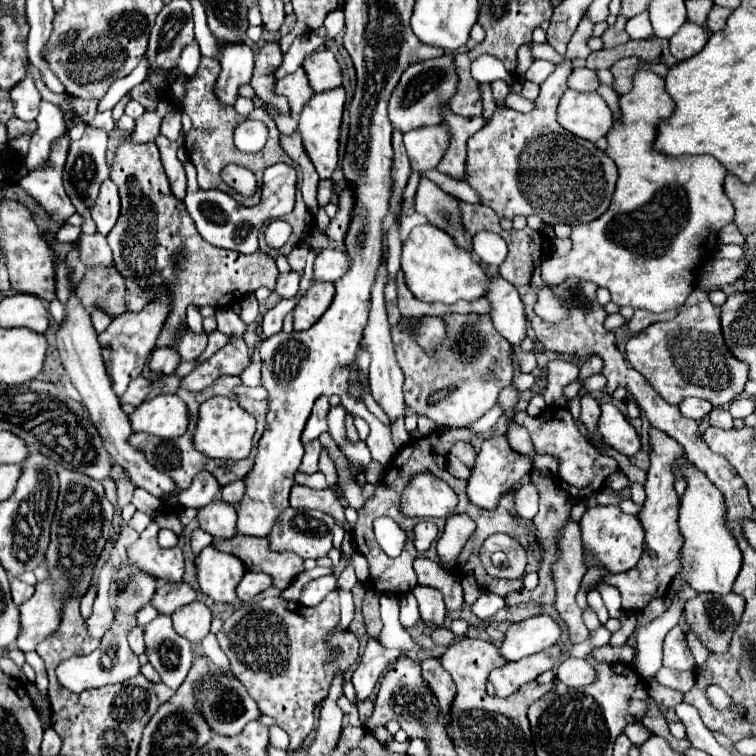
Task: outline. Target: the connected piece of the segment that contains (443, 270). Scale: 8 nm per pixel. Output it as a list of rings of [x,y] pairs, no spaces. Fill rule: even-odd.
[[[426,223],[426,225],[418,225],[410,231],[410,237],[402,243],[402,269],[406,275],[406,285],[408,289],[414,293],[416,299],[420,301],[428,301],[428,303],[446,303],[452,305],[460,299],[466,301],[474,301],[474,299],[482,299],[488,295],[488,285],[490,285],[490,277],[486,273],[486,269],[482,267],[482,263],[478,259],[474,259],[474,255],[468,249],[462,249],[456,239],[452,235],[448,235],[446,231]]]

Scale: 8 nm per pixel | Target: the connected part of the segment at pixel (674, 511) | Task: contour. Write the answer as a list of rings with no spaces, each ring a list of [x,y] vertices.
[[[648,427],[650,437],[650,469],[646,479],[646,503],[640,517],[640,523],[646,531],[644,541],[644,553],[636,567],[632,567],[626,573],[612,573],[606,575],[604,581],[610,585],[616,585],[622,595],[622,609],[624,611],[642,611],[654,597],[666,597],[668,587],[672,579],[680,573],[680,561],[682,561],[682,545],[684,537],[678,527],[678,511],[680,511],[680,497],[674,489],[676,477],[674,467],[678,459],[684,457],[684,447],[678,445],[670,435],[662,433],[656,427]]]

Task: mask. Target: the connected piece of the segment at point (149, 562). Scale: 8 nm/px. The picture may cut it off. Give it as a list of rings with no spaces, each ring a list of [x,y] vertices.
[[[152,521],[142,533],[140,539],[128,549],[128,561],[146,569],[150,575],[166,581],[180,581],[184,575],[184,555],[176,547],[160,547],[156,541],[158,523]]]

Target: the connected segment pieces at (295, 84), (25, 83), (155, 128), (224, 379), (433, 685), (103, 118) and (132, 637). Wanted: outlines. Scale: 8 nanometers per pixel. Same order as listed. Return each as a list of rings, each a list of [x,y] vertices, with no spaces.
[[[298,67],[294,73],[286,75],[284,79],[278,79],[276,81],[276,93],[282,93],[284,97],[288,97],[292,117],[298,117],[302,107],[314,95],[314,91],[310,89],[310,81],[306,77],[306,71],[302,67]]]
[[[32,77],[22,79],[10,89],[10,99],[14,103],[14,113],[22,121],[34,121],[38,117],[38,105],[42,101],[40,91],[34,85]]]
[[[158,103],[156,111],[146,111],[142,117],[136,119],[134,131],[130,135],[132,143],[148,143],[160,135],[160,121],[172,107],[168,103]]]
[[[222,375],[220,379],[216,379],[212,383],[212,387],[208,387],[208,391],[218,391],[218,395],[228,395],[228,397],[234,397],[234,387],[236,385],[242,385],[240,377],[228,377],[228,375]]]
[[[428,657],[428,659],[420,661],[420,667],[422,667],[424,681],[432,689],[432,693],[438,697],[440,709],[446,709],[446,705],[450,705],[450,697],[454,697],[452,677],[442,669],[442,665],[436,657]]]
[[[112,109],[104,112],[97,111],[93,119],[92,126],[102,129],[106,132],[111,131],[115,127],[115,122],[112,117]]]
[[[136,627],[130,635],[128,635],[128,643],[132,647],[132,651],[136,655],[144,655],[146,653],[146,645],[144,645],[144,637],[142,637],[142,627]]]

